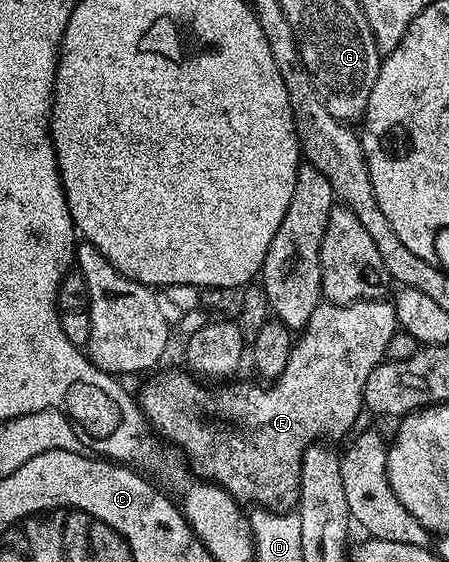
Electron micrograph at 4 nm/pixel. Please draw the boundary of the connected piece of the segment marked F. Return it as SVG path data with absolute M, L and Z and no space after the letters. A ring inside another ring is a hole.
M389 300L353 301L347 305L320 303L291 344L288 367L284 367L282 374L269 383L253 385L250 381L238 380L222 383L213 397L202 386L205 384L201 380L174 367L169 371L160 371L164 373L155 372L155 377L143 387L142 394L137 394L136 400L151 430L163 442L181 451L189 468L197 476L198 473L202 476L199 478L231 493L239 503L251 501L250 505L259 509L285 513L293 510L298 503L304 451L323 438L335 443L357 423L358 416L364 413L364 383L368 383L368 375L372 375L375 367L382 364L388 343L397 332L396 311ZM213 413L234 425L217 425L209 421L206 417Z

